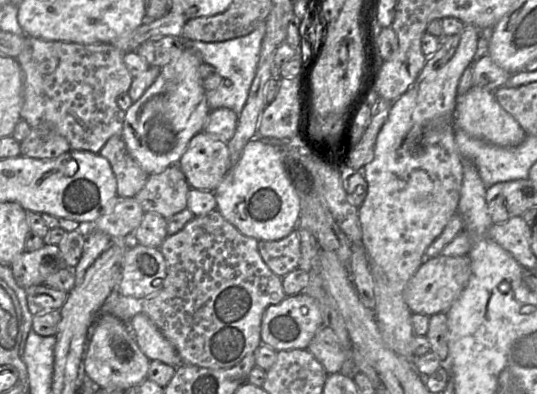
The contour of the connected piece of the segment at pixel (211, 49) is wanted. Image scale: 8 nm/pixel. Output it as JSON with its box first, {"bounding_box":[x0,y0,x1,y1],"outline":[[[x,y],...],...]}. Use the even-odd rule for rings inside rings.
{"bounding_box":[183,22,266,116],"outline":[[[262,22],[255,30],[245,36],[221,42],[183,40],[185,49],[194,51],[203,63],[215,67],[222,78],[216,89],[205,92],[210,111],[218,108],[228,108],[238,116],[240,115],[257,70],[261,44],[266,33],[265,27],[265,22]]]}

